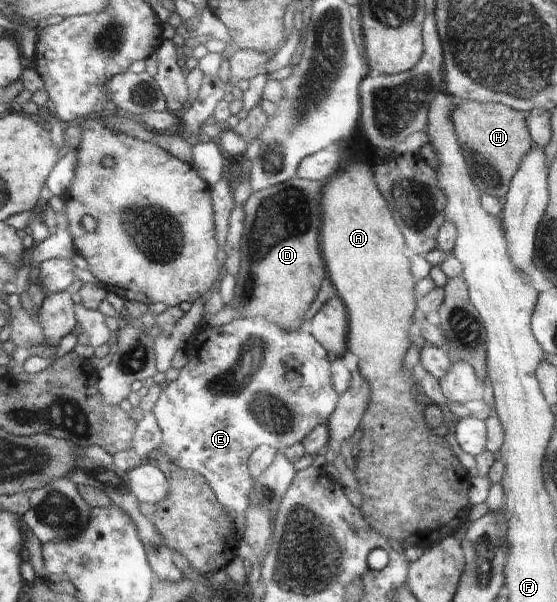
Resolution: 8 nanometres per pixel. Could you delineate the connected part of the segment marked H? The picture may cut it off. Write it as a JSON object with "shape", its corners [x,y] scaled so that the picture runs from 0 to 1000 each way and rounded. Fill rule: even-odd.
{"shape":[[[846,166],[831,168],[813,184],[820,228],[828,228],[828,241],[835,241],[835,261],[842,261],[842,281],[849,281],[849,294],[856,294],[856,311],[864,322],[890,329],[910,326],[921,287],[932,281],[932,271],[950,254],[950,248],[957,248],[946,198],[950,188],[932,188],[907,174],[853,171]]]}

